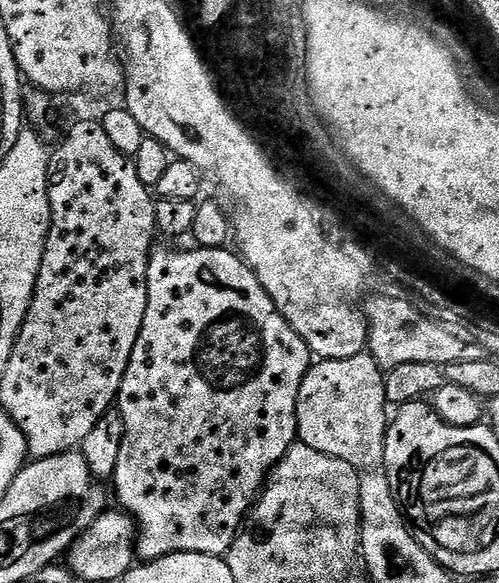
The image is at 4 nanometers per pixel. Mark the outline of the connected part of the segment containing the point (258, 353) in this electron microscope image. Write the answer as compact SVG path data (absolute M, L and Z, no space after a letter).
M192 246L189 252L171 252L168 248L157 247L148 258L146 318L142 318L142 330L138 334L138 342L134 342L130 366L126 366L118 397L118 410L126 422L126 434L122 438L122 450L118 450L118 466L114 466L114 474L110 478L115 503L116 500L120 503L117 505L132 517L136 525L136 554L144 562L183 552L227 557L253 504L259 500L266 481L271 477L272 469L298 440L296 399L298 390L314 363L312 351L308 349L306 342L302 342L302 338L298 338L286 318L282 318L251 268L235 251L228 251L227 247Z

